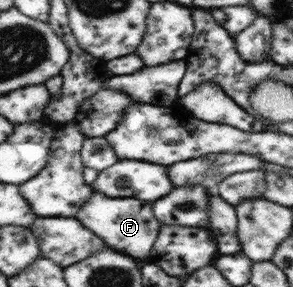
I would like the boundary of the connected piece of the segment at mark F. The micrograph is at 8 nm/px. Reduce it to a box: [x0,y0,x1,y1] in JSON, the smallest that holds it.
[74,192,160,261]

